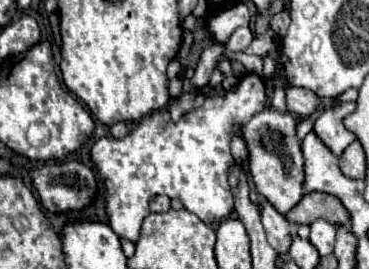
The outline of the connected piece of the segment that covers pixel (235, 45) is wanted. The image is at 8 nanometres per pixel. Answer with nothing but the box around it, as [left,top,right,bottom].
[226,26,252,52]

